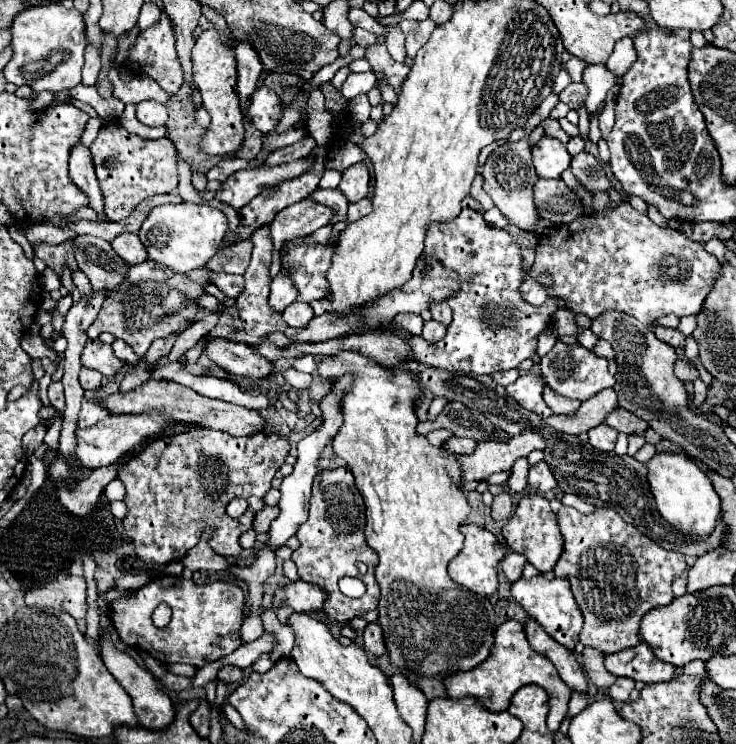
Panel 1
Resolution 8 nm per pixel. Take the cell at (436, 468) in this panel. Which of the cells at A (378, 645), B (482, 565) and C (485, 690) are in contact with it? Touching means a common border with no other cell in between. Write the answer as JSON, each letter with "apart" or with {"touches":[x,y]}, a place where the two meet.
{"A":{"touches":[383,637]},"B":{"touches":[454,557]},"C":{"touches":[471,667]}}

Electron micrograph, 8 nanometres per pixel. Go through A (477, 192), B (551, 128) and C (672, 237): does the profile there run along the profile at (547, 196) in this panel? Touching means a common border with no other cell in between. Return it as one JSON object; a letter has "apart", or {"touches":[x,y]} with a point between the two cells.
{"A":"apart","B":"apart","C":{"touches":[570,222]}}

